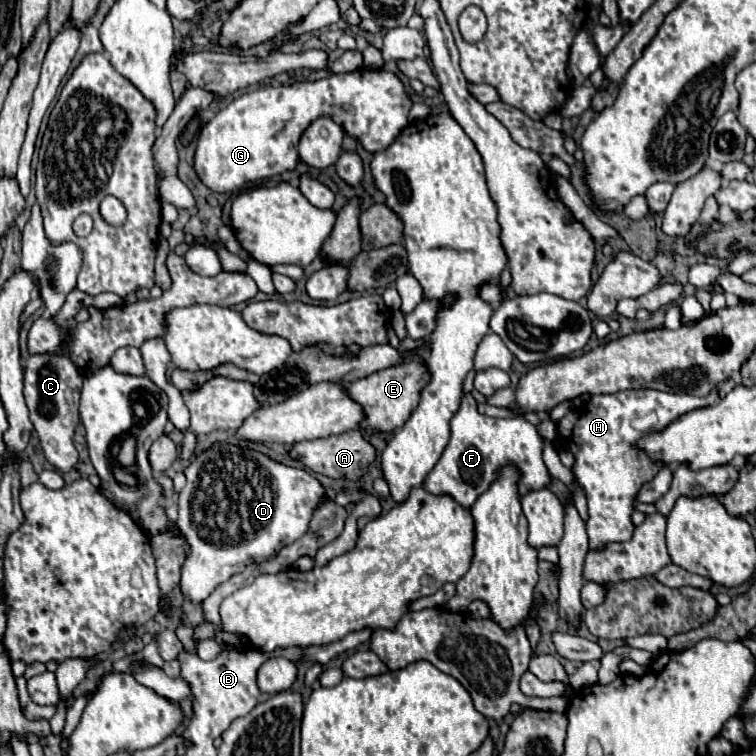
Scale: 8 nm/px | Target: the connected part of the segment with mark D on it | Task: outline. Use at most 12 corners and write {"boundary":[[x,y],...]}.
{"boundary":[[214,443],[176,523],[196,603],[308,531],[308,471]]}

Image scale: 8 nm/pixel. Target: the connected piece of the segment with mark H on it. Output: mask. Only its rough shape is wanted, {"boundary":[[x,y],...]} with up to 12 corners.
{"boundary":[[654,389],[594,395],[558,421],[588,499],[590,551],[634,533],[652,461],[630,423],[662,431],[714,405]]}

